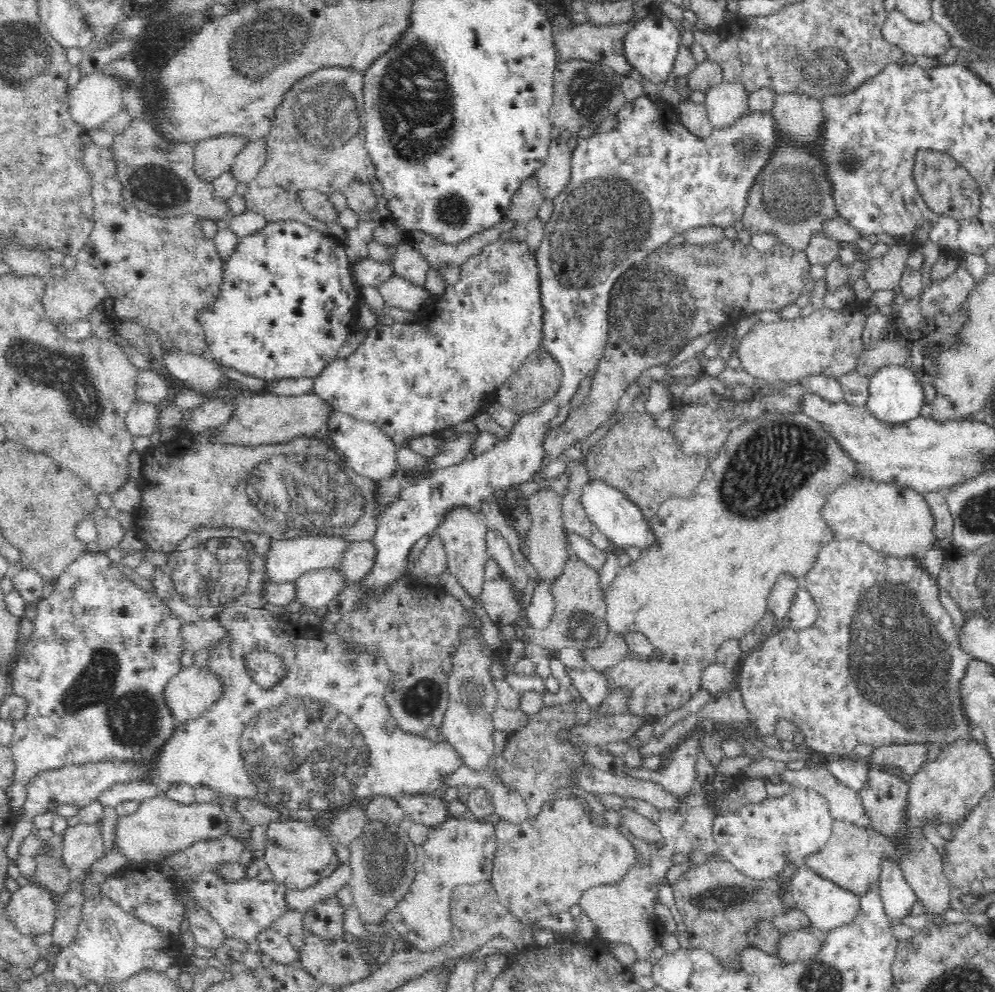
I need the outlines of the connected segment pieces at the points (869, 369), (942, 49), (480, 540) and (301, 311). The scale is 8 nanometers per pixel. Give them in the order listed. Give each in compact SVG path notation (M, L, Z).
M890 315L887 318L887 325L884 330L888 332L888 337L884 331L885 334L882 333L876 342L867 347L866 350L862 351L858 357L859 364L855 368L855 371L858 372L860 376L864 376L869 379L878 370L880 370L880 368L885 368L890 365L907 366L909 361L912 360L913 354L911 354L911 352L906 348L906 343L904 343L904 341L913 340L914 337L912 332L904 325L900 315L896 319L893 319Z
M897 7L889 12L881 31L888 42L914 57L925 55L937 59L953 47L949 34L937 22L912 22Z
M458 508L446 513L444 520L437 526L435 534L443 540L447 554L447 569L456 577L460 586L472 596L476 602L482 594L484 584L484 564L488 560L486 554L486 520L477 508Z
M270 221L254 234L239 238L234 252L227 257L224 276L219 297L201 312L201 325L204 328L208 355L218 364L228 366L243 374L264 380L266 382L277 380L316 379L330 362L337 360L340 348L345 344L350 334L354 333L354 311L361 301L359 287L353 280L352 265L347 261L345 243L330 234L322 234L300 221Z

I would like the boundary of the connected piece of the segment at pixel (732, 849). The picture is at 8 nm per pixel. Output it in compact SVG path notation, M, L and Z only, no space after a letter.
M712 781L702 784L700 786L700 789L702 794L701 804L704 804L704 806L706 806L706 808L708 808L708 810L710 810L712 814L715 814L715 818L713 819L712 843L715 845L715 848L718 850L718 852L722 854L722 857L726 858L726 860L730 862L730 864L732 864L738 870L742 871L744 875L752 879L768 879L771 878L771 876L776 875L777 872L783 872L784 868L788 864L804 864L804 860L806 859L807 855L813 854L815 851L821 850L826 845L826 842L831 838L831 831L833 828L834 820L830 815L829 802L827 801L827 798L824 795L821 795L818 791L814 791L813 789L810 790L804 789L803 787L794 787L792 791L786 793L784 796L781 796L780 798L771 799L770 797L768 797L767 799L759 801L757 803L746 804L741 808L738 808L738 810L728 810L726 812L720 810L720 801L722 800L723 793L718 793L716 791L716 788L712 786Z

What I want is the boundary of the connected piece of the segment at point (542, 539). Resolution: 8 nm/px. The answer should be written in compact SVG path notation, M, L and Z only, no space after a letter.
M546 488L529 496L527 502L532 520L527 536L529 562L541 578L551 583L563 573L566 561L570 558L564 537L561 497L552 491L552 488Z

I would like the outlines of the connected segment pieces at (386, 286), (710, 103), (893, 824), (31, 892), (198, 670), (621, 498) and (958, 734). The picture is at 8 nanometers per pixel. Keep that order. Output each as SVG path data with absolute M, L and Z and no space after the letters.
M398 276L390 277L388 281L379 284L377 289L388 306L415 312L418 312L430 296L424 287Z
M723 80L707 90L705 105L713 128L724 128L747 112L749 93L741 82Z
M872 765L868 771L866 784L859 790L864 809L872 821L872 827L882 837L891 842L898 856L898 866L903 878L916 894L916 898L924 904L926 914L932 918L942 916L948 908L954 906L950 899L951 886L945 877L942 868L942 858L932 849L932 845L923 834L923 826L910 819L909 785L889 768L875 767Z
M31 882L12 893L1 914L22 934L35 937L51 932L56 920L56 901L52 894Z
M182 667L162 688L162 700L177 723L204 714L222 692L218 677L206 667Z
M594 479L584 486L581 501L587 517L610 539L613 546L640 548L643 551L657 545L657 536L645 514L622 491L606 485L602 480Z
M836 539L827 542L817 554L813 568L809 570L801 581L810 591L817 606L817 620L814 624L802 629L788 628L778 625L773 634L770 634L764 641L760 642L760 650L750 651L744 654L738 666L738 680L736 686L740 688L744 706L750 712L752 721L759 728L762 734L774 734L778 722L790 722L798 729L800 743L814 755L826 759L832 757L853 756L858 745L864 744L868 750L879 746L890 744L905 744L908 742L944 743L952 742L956 738L969 738L969 728L972 724L966 720L959 710L955 684L962 678L966 664L970 661L966 653L961 652L955 644L955 634L951 618L947 610L939 602L938 588L926 572L916 565L915 556L897 557L886 553L875 551L865 542L858 542L857 539Z

